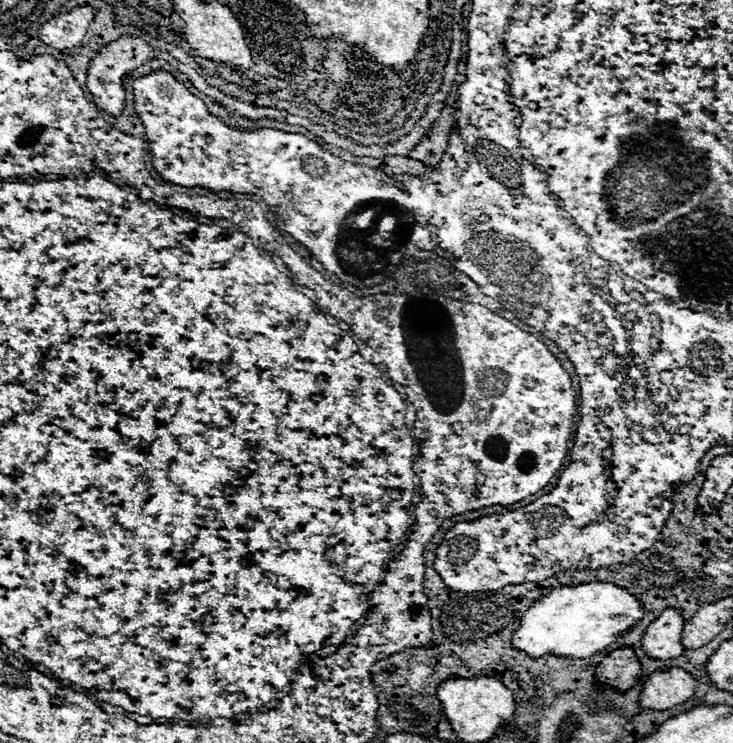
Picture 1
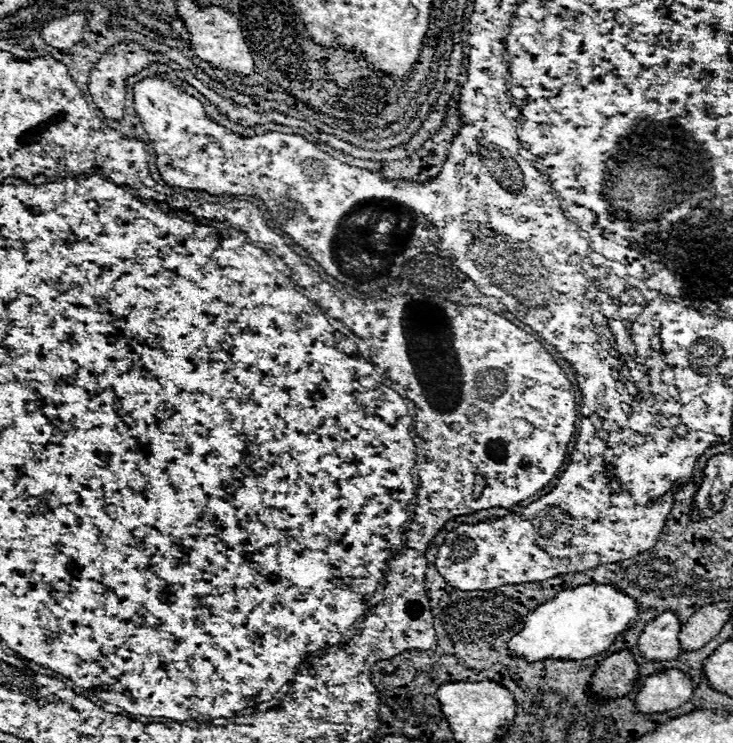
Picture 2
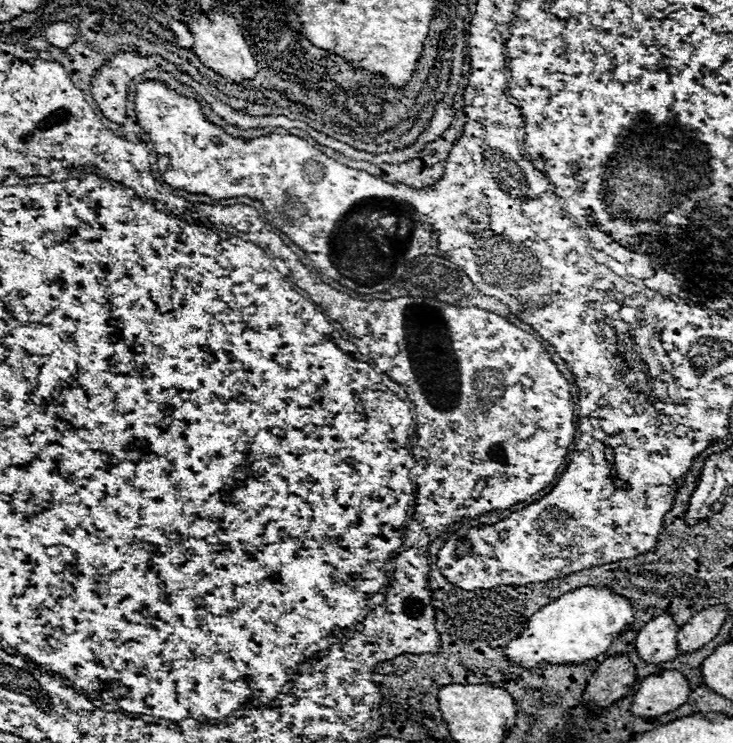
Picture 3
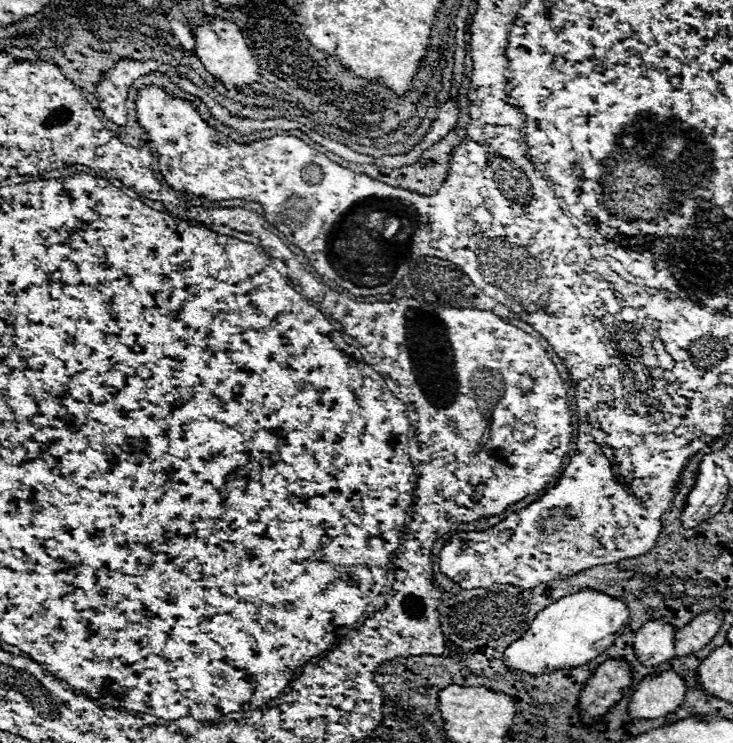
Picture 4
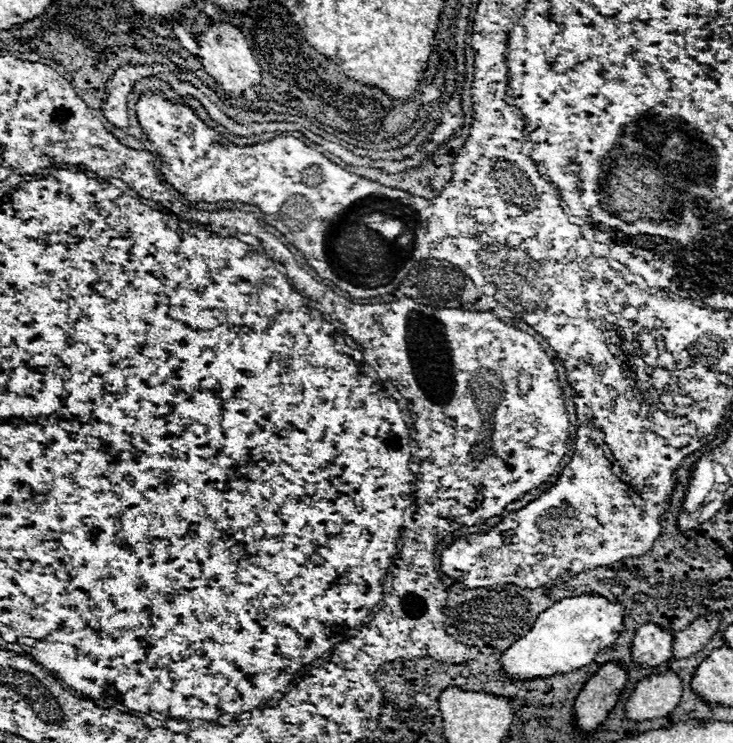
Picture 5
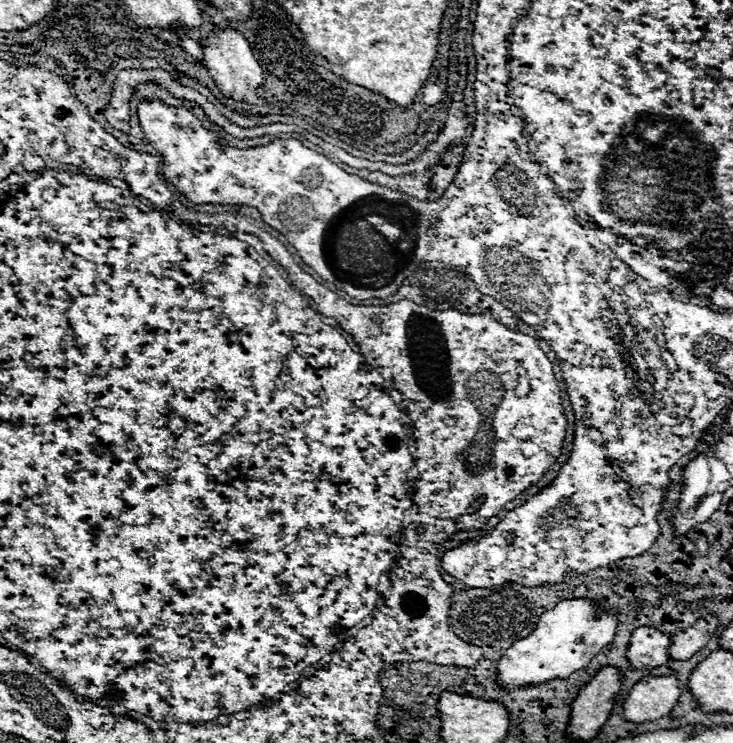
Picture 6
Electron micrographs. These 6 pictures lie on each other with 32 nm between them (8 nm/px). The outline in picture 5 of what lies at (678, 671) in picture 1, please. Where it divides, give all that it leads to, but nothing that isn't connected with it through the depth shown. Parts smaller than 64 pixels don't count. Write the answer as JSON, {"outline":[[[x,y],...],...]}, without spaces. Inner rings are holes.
{"outline":[[[674,672],[642,678],[626,702],[630,720],[654,720],[668,716],[682,698],[682,682]]]}

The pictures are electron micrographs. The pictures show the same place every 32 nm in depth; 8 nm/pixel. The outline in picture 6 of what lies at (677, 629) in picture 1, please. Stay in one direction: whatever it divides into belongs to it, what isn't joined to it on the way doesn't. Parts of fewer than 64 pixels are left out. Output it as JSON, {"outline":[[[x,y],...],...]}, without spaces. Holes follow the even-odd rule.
{"outline":[[[640,626],[634,630],[628,646],[628,660],[630,666],[636,670],[648,670],[662,666],[670,660],[668,648],[672,638],[654,626]]]}

